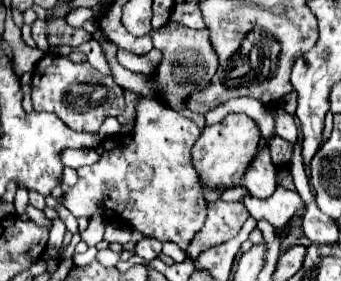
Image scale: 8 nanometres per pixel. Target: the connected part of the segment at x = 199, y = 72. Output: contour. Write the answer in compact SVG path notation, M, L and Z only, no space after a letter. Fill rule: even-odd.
M168 22L164 28L152 32L152 40L154 40L154 48L162 52L162 60L154 70L158 92L164 94L166 102L174 102L178 106L178 102L182 100L184 106L186 98L192 92L206 88L218 70L218 56L210 44L208 30L192 30L176 22Z

